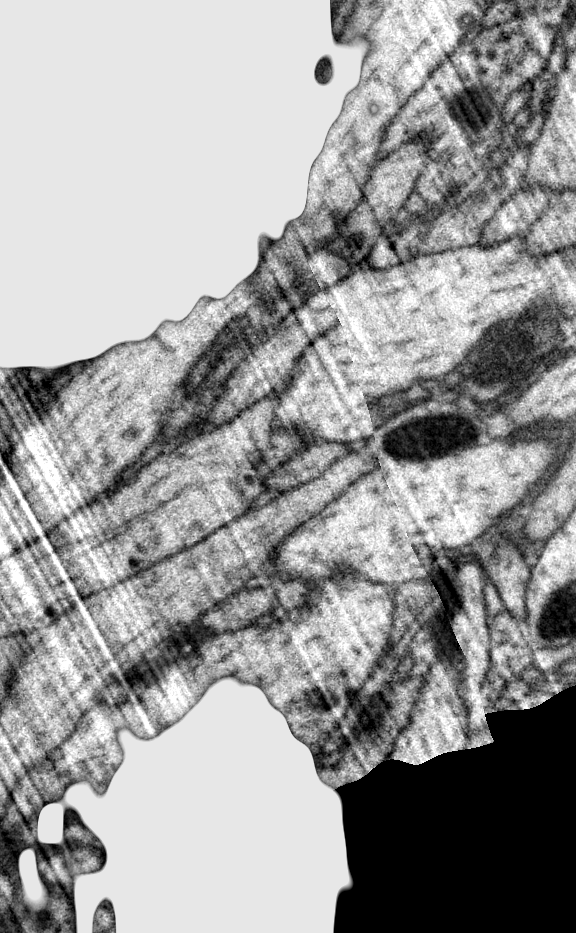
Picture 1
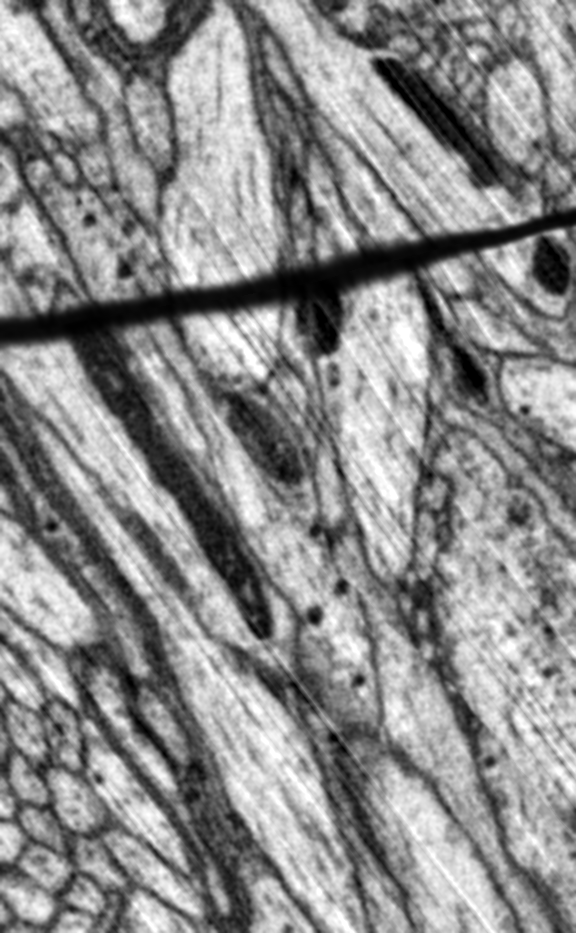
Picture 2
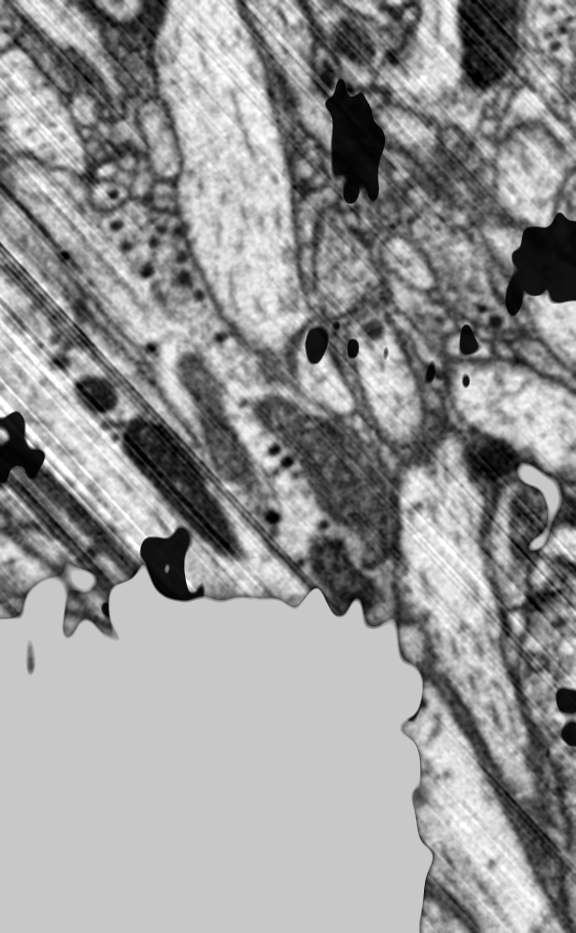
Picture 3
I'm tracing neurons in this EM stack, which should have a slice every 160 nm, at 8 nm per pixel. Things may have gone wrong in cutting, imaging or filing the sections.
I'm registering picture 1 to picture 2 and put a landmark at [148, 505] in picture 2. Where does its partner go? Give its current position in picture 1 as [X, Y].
[241, 309]

